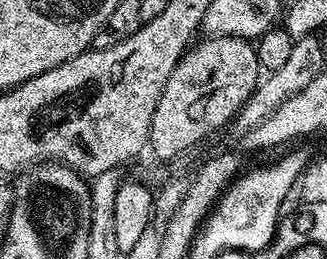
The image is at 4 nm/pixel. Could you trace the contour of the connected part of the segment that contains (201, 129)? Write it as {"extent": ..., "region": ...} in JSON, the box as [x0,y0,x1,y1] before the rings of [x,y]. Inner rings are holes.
{"extent":[148,35,263,159],"region":[[[230,35],[202,40],[201,44],[190,46],[175,69],[171,69],[159,105],[155,105],[148,150],[161,159],[173,159],[215,134],[220,127],[228,128],[262,78],[263,68],[257,61],[256,46],[250,40]]]}

